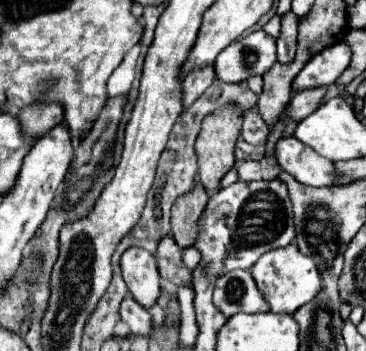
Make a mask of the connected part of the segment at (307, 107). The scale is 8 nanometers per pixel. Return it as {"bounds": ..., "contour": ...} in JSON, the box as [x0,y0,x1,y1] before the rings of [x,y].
{"bounds":[284,87,328,119],"contour":[[[316,87],[316,89],[304,89],[304,91],[296,93],[292,97],[290,105],[286,107],[284,115],[294,117],[294,119],[308,117],[316,109],[316,105],[320,105],[320,101],[326,95],[326,91],[328,91],[328,87]]]}

